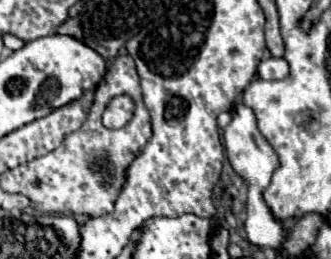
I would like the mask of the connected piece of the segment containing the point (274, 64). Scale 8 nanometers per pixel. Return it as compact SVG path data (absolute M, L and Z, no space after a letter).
M267 58L259 64L257 72L263 80L283 80L289 76L289 64L285 58Z

